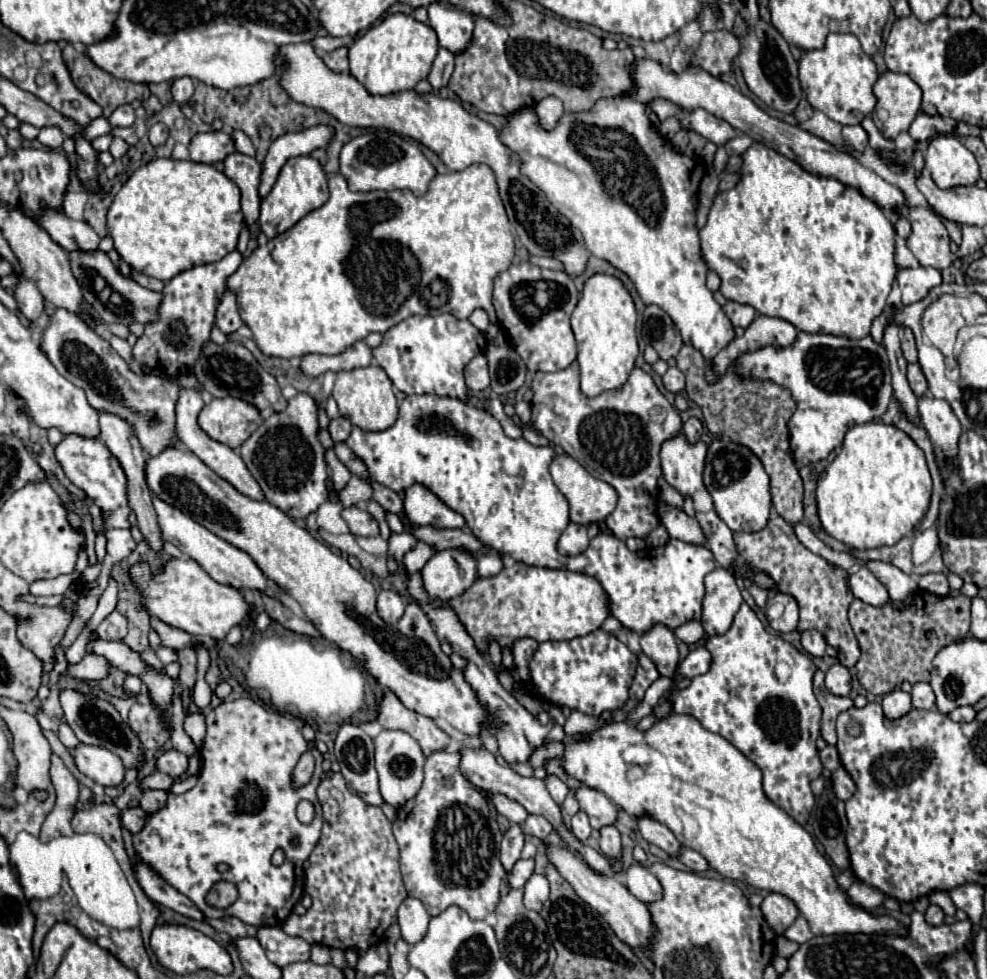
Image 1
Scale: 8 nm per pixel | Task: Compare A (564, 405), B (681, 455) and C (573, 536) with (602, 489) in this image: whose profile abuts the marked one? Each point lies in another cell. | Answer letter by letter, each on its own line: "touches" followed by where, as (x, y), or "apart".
A: touches (595, 477)
B: apart
C: touches (578, 523)

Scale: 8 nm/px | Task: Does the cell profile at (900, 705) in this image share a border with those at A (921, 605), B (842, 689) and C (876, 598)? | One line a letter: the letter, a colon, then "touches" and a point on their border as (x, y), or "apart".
A: touches (890, 691)
B: apart
C: apart

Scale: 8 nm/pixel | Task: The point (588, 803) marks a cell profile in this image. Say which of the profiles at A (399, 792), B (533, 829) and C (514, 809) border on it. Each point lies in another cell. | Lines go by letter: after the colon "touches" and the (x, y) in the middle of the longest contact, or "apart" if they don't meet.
A: apart
B: apart
C: apart

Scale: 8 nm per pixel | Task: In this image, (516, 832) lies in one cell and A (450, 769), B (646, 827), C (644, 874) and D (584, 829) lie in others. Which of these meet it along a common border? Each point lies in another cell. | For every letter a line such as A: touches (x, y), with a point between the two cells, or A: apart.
A: touches (498, 853)
B: apart
C: apart
D: apart

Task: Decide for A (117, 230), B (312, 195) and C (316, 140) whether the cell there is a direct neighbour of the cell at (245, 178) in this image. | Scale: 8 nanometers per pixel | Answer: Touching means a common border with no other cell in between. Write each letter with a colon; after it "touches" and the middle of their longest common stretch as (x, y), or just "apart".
A: touches (239, 191)
B: touches (258, 219)
C: touches (258, 183)

